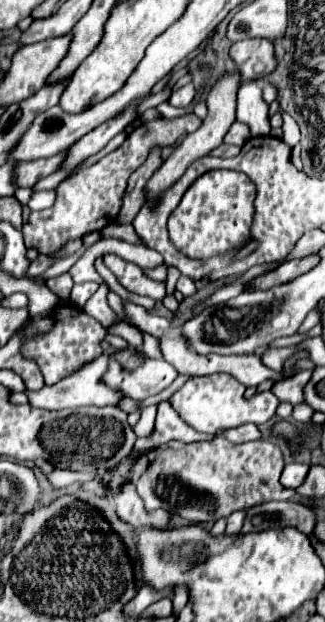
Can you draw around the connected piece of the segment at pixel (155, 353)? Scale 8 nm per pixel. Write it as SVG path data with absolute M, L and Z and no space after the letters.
M144 333L144 347L142 347L142 351L146 351L148 357L156 357L156 359L162 357L160 351L158 351L158 339L148 335L148 333Z

